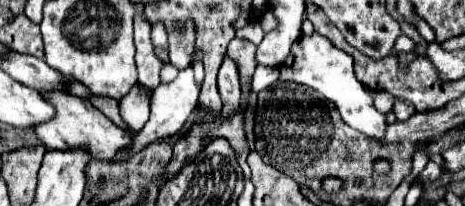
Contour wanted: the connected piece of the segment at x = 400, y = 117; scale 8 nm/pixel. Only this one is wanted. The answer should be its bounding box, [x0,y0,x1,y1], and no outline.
[392,100,416,122]

